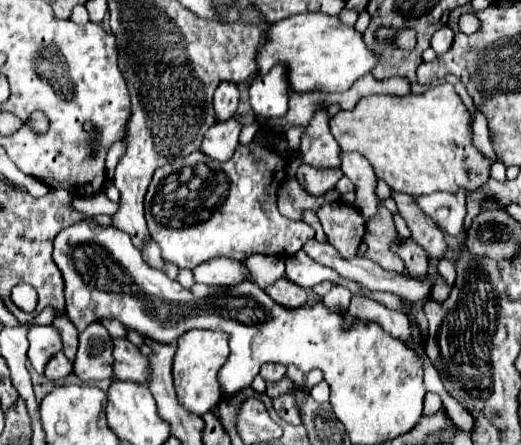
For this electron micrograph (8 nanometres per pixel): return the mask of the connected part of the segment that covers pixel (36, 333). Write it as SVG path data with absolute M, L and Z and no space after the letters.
M38 326L32 328L32 332L28 332L28 340L30 340L30 350L28 350L28 360L32 364L32 368L42 374L48 360L62 350L62 342L60 342L60 332L54 326Z

